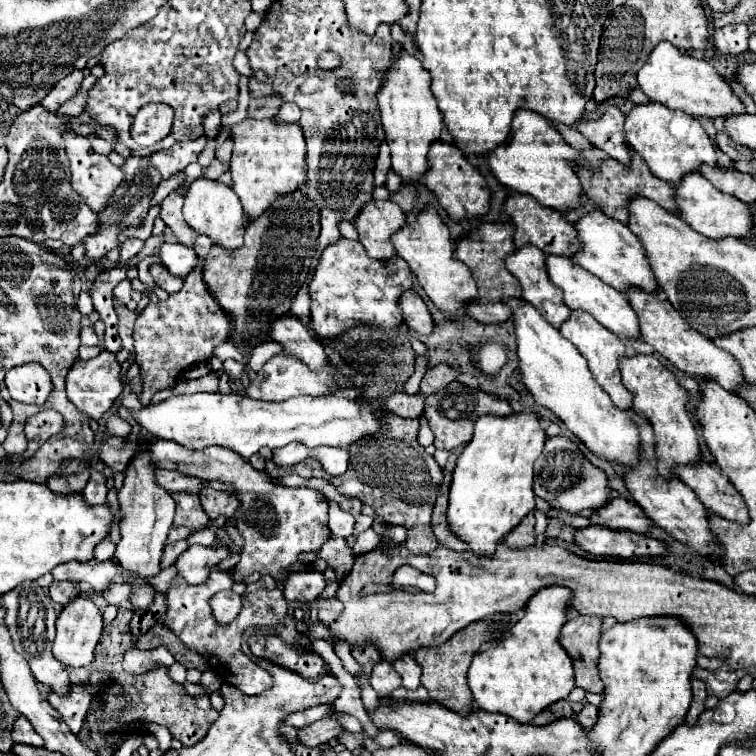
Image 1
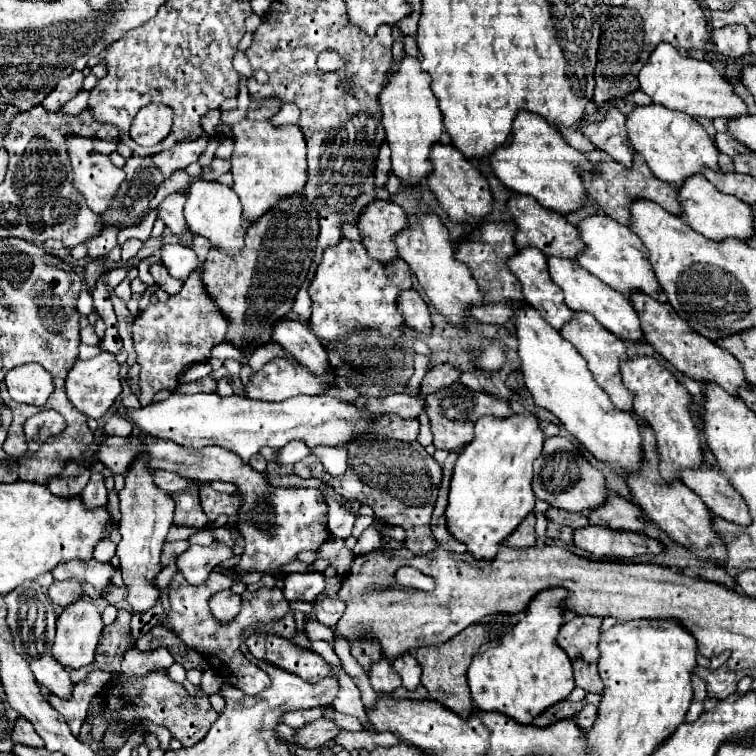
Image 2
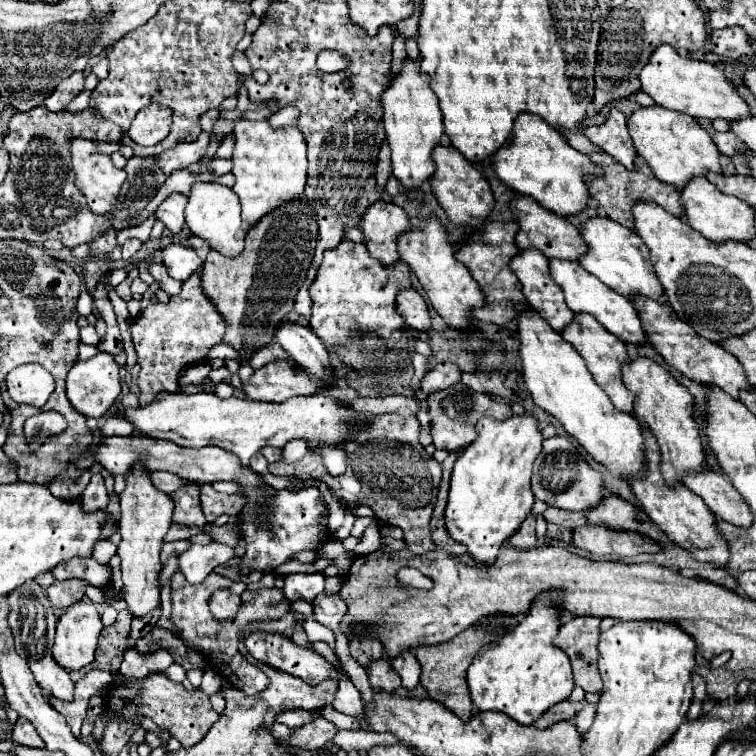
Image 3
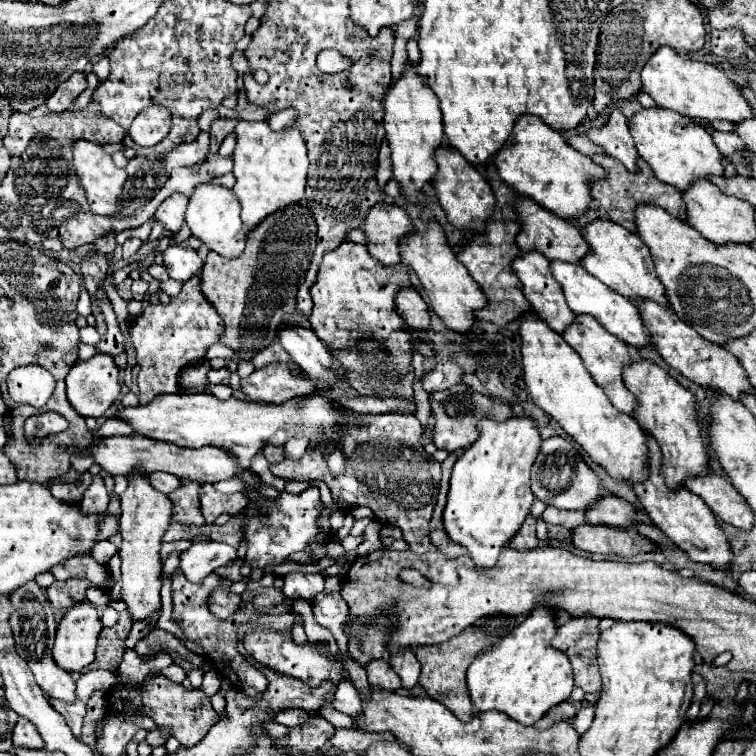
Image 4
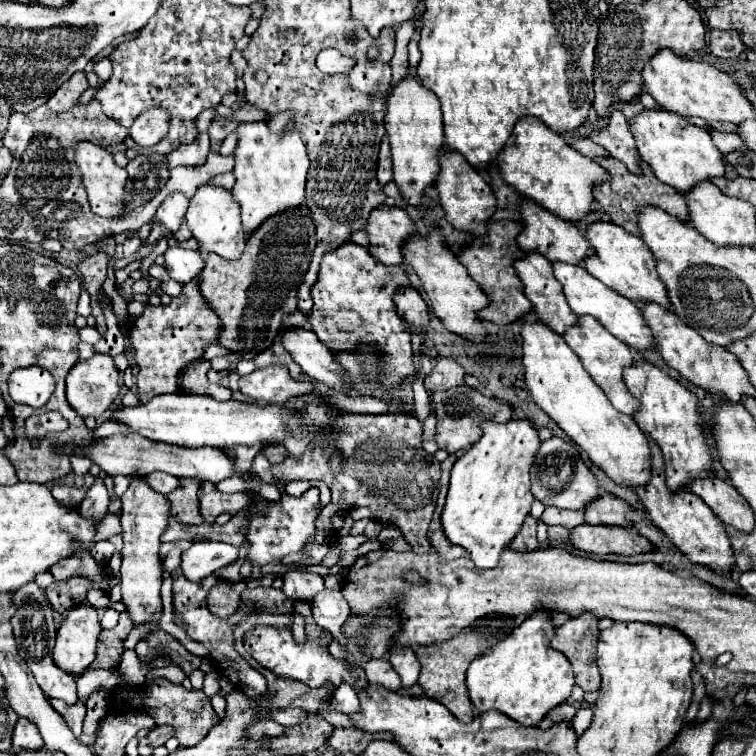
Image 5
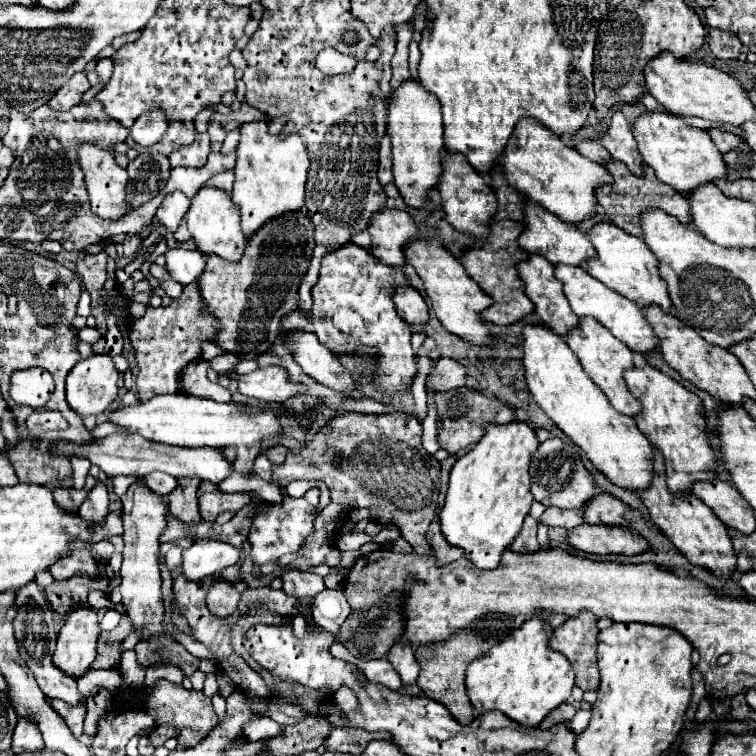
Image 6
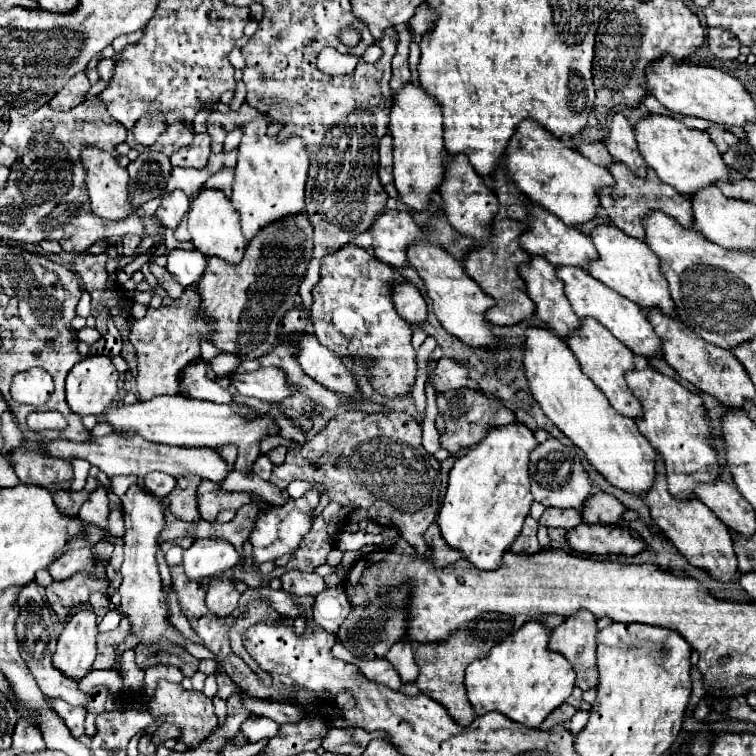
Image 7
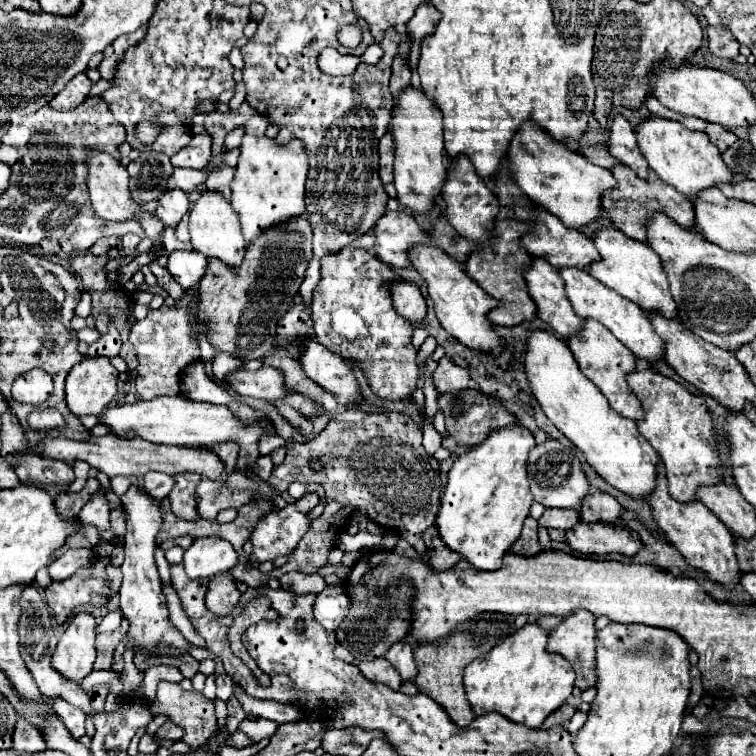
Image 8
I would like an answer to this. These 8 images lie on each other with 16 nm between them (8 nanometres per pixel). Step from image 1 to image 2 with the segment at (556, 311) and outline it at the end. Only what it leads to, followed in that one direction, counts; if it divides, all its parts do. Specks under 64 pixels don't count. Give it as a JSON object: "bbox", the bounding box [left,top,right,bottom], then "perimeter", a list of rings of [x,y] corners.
{"bbox":[508,246,572,330],"perimeter":[[[526,246],[508,258],[508,270],[520,280],[522,294],[528,304],[532,304],[542,318],[560,330],[560,326],[572,316],[570,308],[564,304],[560,288],[550,280],[546,268],[546,256],[534,246]]]}

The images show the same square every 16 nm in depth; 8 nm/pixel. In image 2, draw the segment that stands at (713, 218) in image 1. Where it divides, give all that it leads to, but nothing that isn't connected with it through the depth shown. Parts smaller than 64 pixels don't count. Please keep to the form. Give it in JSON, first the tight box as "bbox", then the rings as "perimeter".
{"bbox":[678,174,754,240],"perimeter":[[[692,174],[682,182],[682,186],[678,188],[678,204],[682,208],[680,218],[684,218],[690,228],[694,228],[696,232],[700,232],[710,240],[724,240],[724,238],[748,240],[754,236],[752,208],[742,200],[714,188],[708,180],[704,180],[702,174]]]}

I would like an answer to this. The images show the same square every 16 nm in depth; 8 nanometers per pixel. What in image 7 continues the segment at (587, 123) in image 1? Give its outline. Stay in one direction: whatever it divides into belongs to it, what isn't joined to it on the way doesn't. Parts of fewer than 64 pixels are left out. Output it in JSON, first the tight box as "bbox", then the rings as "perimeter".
{"bbox":[600,112,646,176],"perimeter":[[[622,112],[614,114],[612,128],[608,130],[608,136],[602,138],[600,142],[608,148],[608,152],[612,154],[614,160],[624,162],[638,176],[646,176],[646,162],[638,152],[638,146],[636,146],[634,134],[632,134],[632,126],[624,118]]]}

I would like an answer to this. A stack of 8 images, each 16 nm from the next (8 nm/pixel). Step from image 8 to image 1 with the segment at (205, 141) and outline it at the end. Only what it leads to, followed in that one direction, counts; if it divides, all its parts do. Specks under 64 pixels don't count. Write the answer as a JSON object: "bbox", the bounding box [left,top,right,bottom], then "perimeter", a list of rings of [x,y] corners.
{"bbox":[148,138,206,178],"perimeter":[[[200,138],[192,144],[174,144],[168,150],[152,152],[148,158],[150,158],[150,164],[164,178],[170,178],[170,176],[182,172],[190,162],[196,162],[196,158],[204,150],[204,146],[206,146],[206,142],[204,142],[204,138]]]}

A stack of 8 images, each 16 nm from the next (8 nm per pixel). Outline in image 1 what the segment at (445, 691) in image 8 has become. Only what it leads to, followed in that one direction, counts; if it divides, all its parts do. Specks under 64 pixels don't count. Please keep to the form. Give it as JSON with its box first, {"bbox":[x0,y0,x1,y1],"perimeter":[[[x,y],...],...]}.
{"bbox":[414,620,492,714],"perimeter":[[[478,620],[468,624],[466,628],[462,628],[460,632],[456,632],[456,636],[452,636],[446,644],[438,646],[438,648],[420,648],[414,652],[414,660],[420,664],[422,668],[422,684],[428,688],[430,698],[454,712],[460,714],[468,714],[472,710],[472,692],[468,688],[468,666],[472,656],[480,650],[480,646],[484,642],[490,640],[492,630],[490,630],[492,620]]]}

